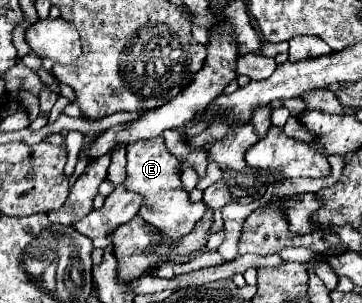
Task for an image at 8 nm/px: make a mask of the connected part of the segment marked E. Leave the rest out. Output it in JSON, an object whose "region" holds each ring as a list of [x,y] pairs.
{"region":[[[152,137],[152,139],[142,139],[142,141],[134,141],[126,145],[126,181],[124,187],[126,191],[138,193],[142,195],[142,205],[138,215],[152,227],[158,229],[158,233],[168,241],[168,243],[178,243],[182,241],[184,235],[188,235],[194,225],[204,217],[206,213],[206,205],[200,203],[192,203],[188,199],[188,191],[182,187],[180,181],[180,167],[178,167],[178,159],[168,153],[166,145],[164,145],[164,137]]]}

